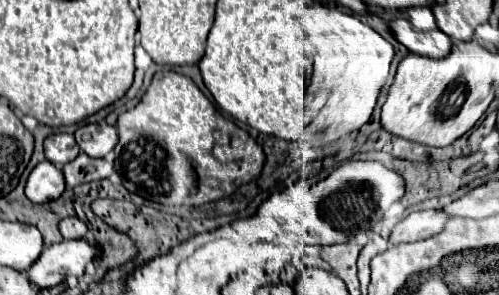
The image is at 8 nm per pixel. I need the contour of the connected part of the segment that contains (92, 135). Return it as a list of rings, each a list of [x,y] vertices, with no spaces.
[[[85,124],[77,128],[75,140],[87,156],[103,158],[115,148],[119,136],[117,136],[117,130],[109,124]]]

